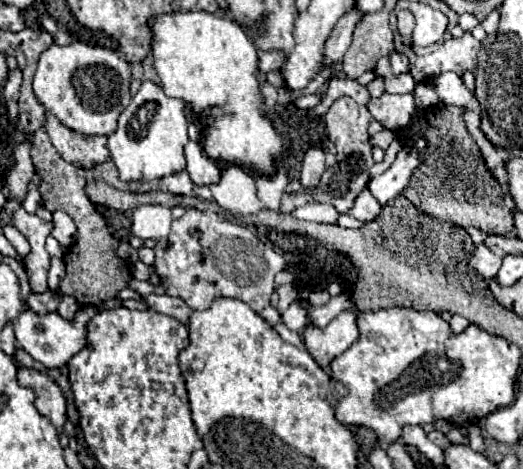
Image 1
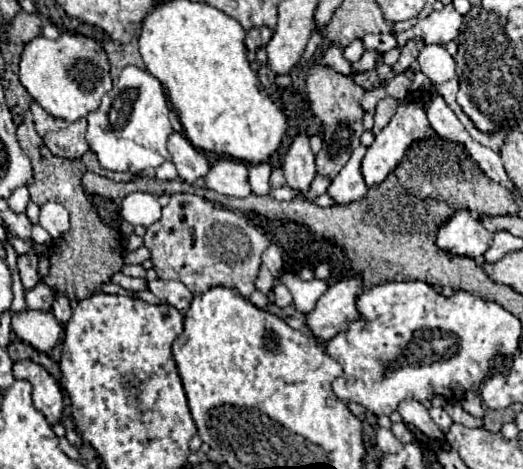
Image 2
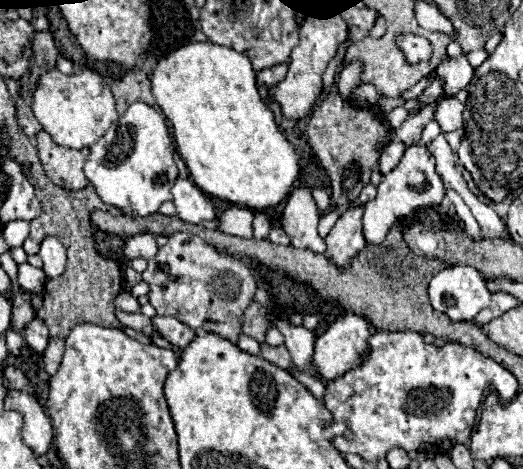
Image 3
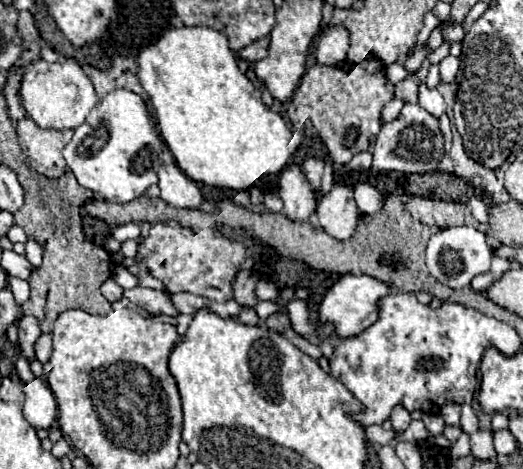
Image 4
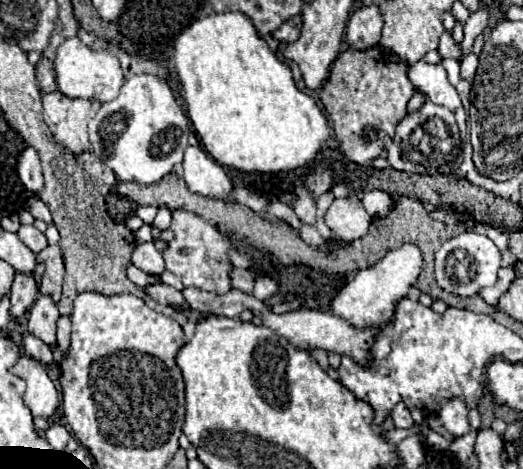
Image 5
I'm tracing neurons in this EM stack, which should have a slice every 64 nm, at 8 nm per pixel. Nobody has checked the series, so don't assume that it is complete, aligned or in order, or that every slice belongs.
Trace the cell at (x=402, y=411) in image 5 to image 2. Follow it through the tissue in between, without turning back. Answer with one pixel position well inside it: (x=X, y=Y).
(x=411, y=411)

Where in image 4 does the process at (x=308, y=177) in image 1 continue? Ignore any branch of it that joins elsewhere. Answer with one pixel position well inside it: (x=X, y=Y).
(x=299, y=205)

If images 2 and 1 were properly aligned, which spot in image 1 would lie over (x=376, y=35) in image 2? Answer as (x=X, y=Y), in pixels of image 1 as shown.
(x=394, y=59)

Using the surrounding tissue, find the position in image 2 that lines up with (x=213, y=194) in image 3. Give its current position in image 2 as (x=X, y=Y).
(x=211, y=156)

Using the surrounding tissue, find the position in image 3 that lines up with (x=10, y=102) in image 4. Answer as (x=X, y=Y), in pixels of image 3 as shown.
(x=29, y=117)

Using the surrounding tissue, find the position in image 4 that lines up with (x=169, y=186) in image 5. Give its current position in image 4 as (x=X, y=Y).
(x=146, y=208)

